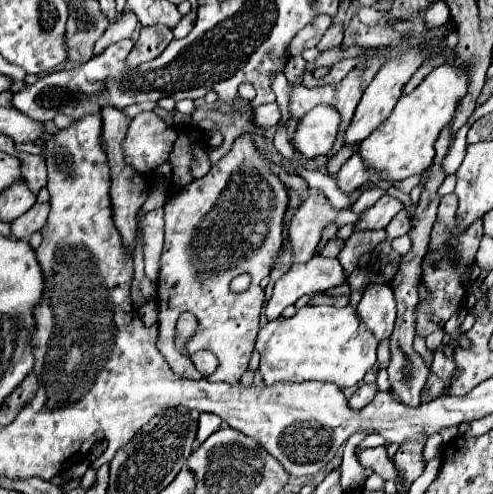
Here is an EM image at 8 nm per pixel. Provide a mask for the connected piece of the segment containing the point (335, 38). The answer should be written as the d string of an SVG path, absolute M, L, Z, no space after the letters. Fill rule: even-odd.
M332 24L328 30L326 30L326 34L322 36L322 40L318 42L318 50L328 50L328 48L334 48L334 46L338 46L340 42L342 42L342 38L344 38L344 26L342 24Z

